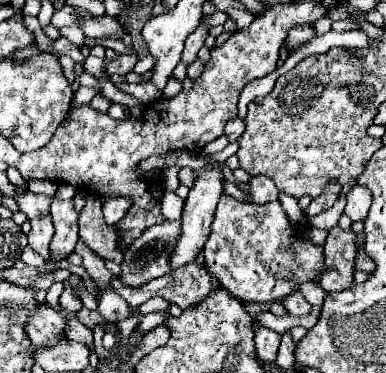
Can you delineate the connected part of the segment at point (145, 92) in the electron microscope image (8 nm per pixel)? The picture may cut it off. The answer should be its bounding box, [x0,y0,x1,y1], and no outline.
[118,82,162,104]

